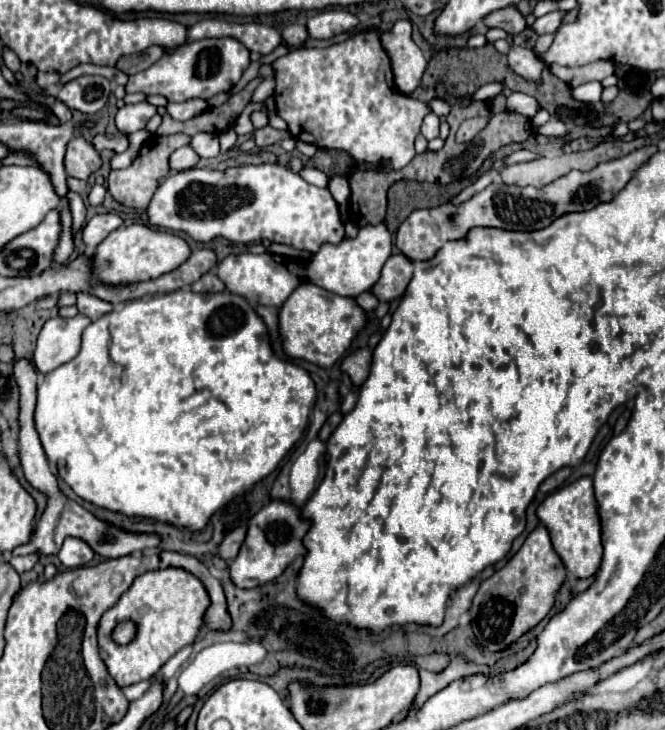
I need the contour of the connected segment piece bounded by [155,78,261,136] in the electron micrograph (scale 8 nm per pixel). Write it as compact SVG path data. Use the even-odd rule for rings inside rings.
M261 78L251 80L241 92L235 92L233 96L229 96L227 102L223 102L217 108L209 108L203 114L185 120L185 122L177 122L173 120L169 114L163 116L161 126L155 130L155 134L159 136L167 136L167 134L177 134L177 132L185 132L189 136L199 134L199 132L209 132L209 134L219 134L225 132L227 128L231 128L235 124L235 120L239 118L239 114L243 112L243 108L251 102L251 94L257 88L257 84L261 82Z

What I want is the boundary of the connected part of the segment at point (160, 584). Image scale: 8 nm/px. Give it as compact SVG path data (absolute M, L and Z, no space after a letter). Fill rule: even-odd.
M183 568L153 570L153 572L145 572L145 574L137 576L133 586L119 598L119 602L113 608L109 608L103 614L103 618L99 622L99 652L101 652L101 658L103 658L111 678L117 682L117 686L123 688L123 686L129 686L129 684L135 684L141 680L149 680L177 650L181 650L187 644L193 644L203 626L203 616L205 616L207 608L209 608L209 594L207 594L205 586L201 584L201 580L197 580L191 572L187 572ZM123 620L135 620L139 626L137 638L127 646L119 646L111 640L113 628Z

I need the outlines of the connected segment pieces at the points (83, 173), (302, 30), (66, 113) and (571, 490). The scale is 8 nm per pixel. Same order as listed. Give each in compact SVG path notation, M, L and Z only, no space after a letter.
M77 136L69 142L67 154L65 154L65 170L73 178L87 180L91 172L97 172L101 168L99 152L93 148L89 140L83 136Z
M291 24L281 32L283 40L287 42L287 46L303 46L303 42L307 40L307 26L303 24Z
M56 101L55 104L48 106L48 108L54 113L60 122L67 122L72 119L72 113L70 109L60 101Z
M579 478L573 484L567 484L555 492L551 492L537 508L539 520L547 526L551 542L565 568L575 576L593 576L601 564L601 526L597 516L597 504L593 496L591 478Z

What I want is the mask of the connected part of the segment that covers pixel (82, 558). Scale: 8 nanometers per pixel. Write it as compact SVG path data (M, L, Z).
M65 538L57 558L61 560L63 566L77 568L77 566L87 564L93 558L93 550L91 550L91 546L87 542L83 542L79 538Z

